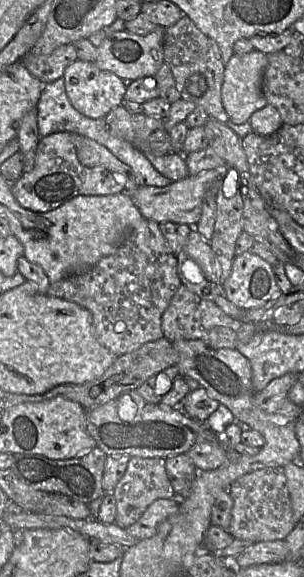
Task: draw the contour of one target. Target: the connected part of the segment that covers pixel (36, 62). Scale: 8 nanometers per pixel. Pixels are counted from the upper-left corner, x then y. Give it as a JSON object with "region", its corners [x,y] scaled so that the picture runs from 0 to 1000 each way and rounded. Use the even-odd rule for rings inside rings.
{"region":[[[230,75],[181,83],[155,95],[92,92],[66,107],[112,133],[158,146],[204,133],[214,120],[253,102],[250,83]]]}

